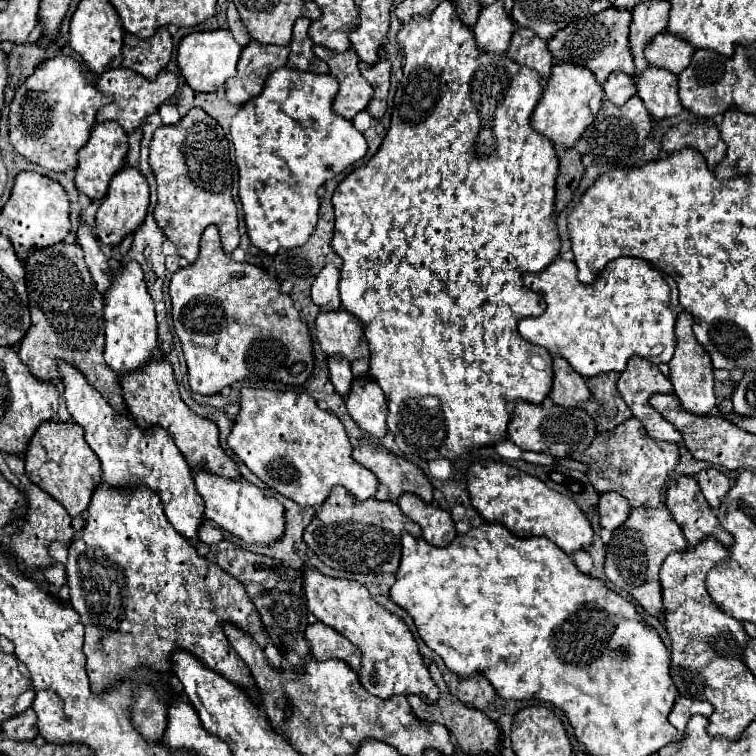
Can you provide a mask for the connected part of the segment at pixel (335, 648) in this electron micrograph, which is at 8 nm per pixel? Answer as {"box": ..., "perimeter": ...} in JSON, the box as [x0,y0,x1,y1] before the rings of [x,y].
{"box":[304,622,360,672],"perimeter":[[[314,622],[306,628],[304,638],[310,644],[310,654],[316,660],[328,660],[328,658],[338,658],[344,660],[354,672],[360,670],[360,650],[348,642],[342,634],[336,634],[330,626],[324,626],[322,622]]]}

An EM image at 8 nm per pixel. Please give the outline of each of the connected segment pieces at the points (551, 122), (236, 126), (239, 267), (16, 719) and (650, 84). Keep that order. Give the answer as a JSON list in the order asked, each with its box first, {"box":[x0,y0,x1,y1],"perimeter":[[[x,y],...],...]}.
[{"box":[532,62,602,148],"perimeter":[[[558,62],[552,66],[552,74],[546,82],[544,94],[532,114],[532,128],[542,136],[550,138],[554,144],[572,148],[582,132],[594,122],[602,106],[602,86],[596,82],[594,74],[586,66],[572,62]]]},{"box":[230,66,366,254],"perimeter":[[[284,66],[272,72],[264,84],[264,90],[242,104],[232,118],[230,132],[238,164],[238,196],[244,208],[248,236],[252,244],[266,254],[276,254],[278,248],[302,246],[318,222],[318,188],[366,154],[364,136],[354,128],[350,120],[332,110],[336,94],[338,80],[332,74],[298,72]]]},{"box":[170,226,314,396],"perimeter":[[[216,226],[204,230],[196,262],[174,272],[170,280],[170,300],[174,330],[182,342],[192,392],[212,396],[240,380],[250,382],[254,388],[270,388],[274,384],[300,386],[312,374],[314,354],[310,332],[292,298],[280,292],[280,282],[266,270],[248,262],[234,262],[224,254]]]},{"box":[2,708,38,740],"perimeter":[[[28,708],[22,714],[16,714],[10,720],[6,720],[2,724],[2,734],[12,740],[34,740],[38,736],[34,710]]]},{"box":[636,66,682,118],"perimeter":[[[648,66],[636,80],[638,96],[654,118],[670,118],[682,112],[678,76],[666,68]]]}]

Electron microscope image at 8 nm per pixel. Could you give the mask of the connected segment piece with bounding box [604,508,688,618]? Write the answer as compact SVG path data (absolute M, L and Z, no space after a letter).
M632 508L628 520L612 532L606 552L606 576L610 582L632 594L652 616L662 616L662 596L658 572L664 558L672 552L684 552L688 542L668 508Z

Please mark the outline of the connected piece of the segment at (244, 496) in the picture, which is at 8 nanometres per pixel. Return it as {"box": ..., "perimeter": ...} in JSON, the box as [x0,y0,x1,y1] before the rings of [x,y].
{"box":[194,470,284,544],"perimeter":[[[194,470],[194,474],[196,490],[206,502],[204,516],[216,526],[234,534],[246,544],[274,544],[284,536],[284,506],[276,498],[266,496],[264,490],[246,482],[244,478],[228,480],[206,470]]]}

